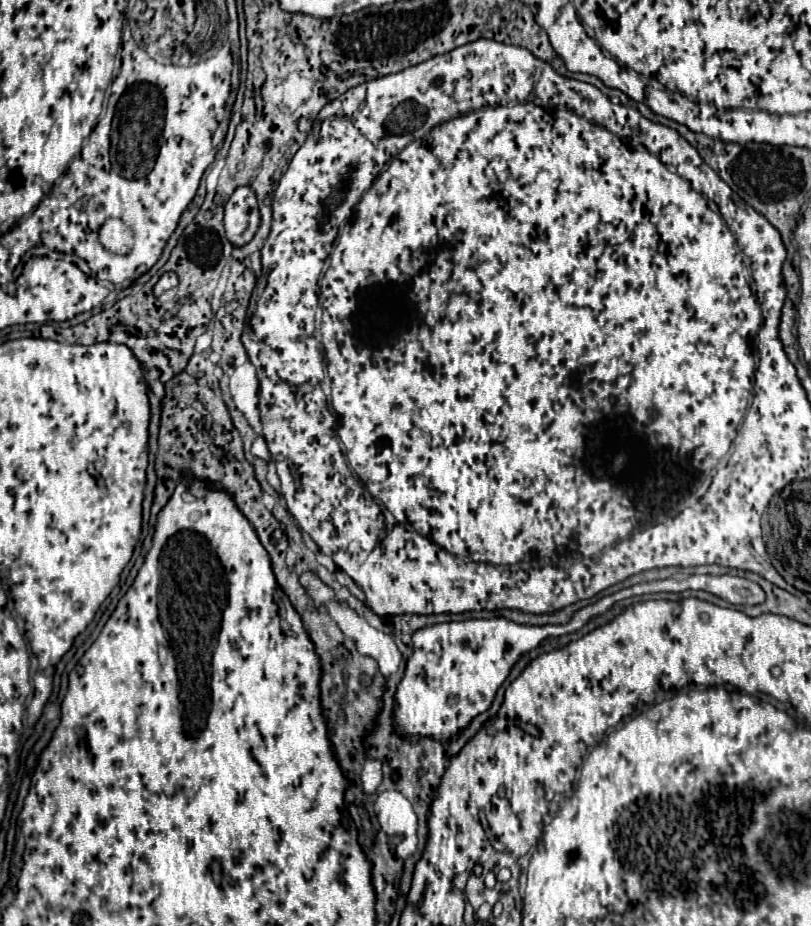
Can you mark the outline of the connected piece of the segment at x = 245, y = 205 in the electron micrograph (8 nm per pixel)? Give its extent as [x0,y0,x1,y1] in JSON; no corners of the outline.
[225,186,259,246]

